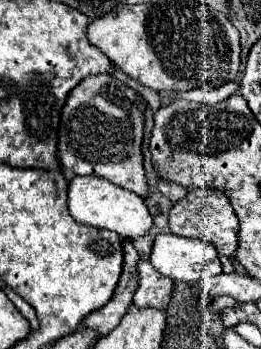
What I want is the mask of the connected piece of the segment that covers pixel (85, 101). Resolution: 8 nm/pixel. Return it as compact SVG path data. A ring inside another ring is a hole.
M110 74L86 76L70 94L62 110L58 150L60 160L72 174L102 176L126 190L148 198L148 180L142 156L146 100Z

